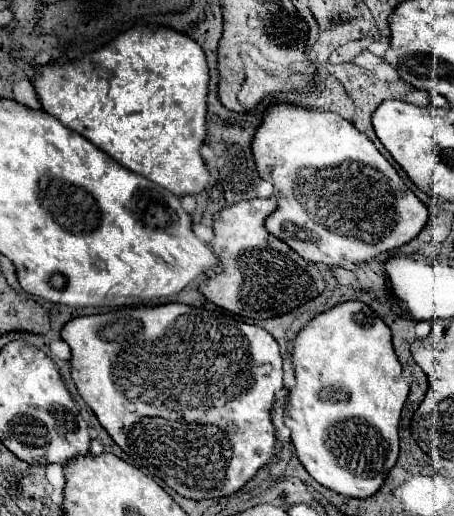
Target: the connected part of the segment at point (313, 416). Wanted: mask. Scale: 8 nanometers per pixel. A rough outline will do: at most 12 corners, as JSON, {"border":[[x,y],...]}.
{"border":[[363,301],[295,337],[283,421],[307,473],[379,491],[409,383]]}

